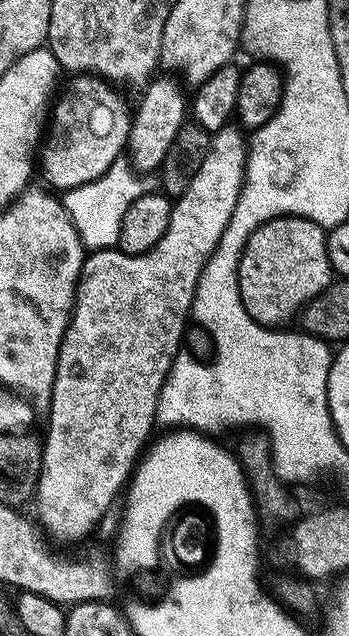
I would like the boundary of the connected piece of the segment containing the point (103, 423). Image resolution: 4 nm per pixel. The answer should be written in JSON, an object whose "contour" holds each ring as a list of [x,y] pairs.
{"contour":[[[231,126],[213,133],[208,158],[204,161],[200,174],[196,174],[192,186],[188,186],[188,194],[177,197],[172,210],[172,222],[168,222],[168,234],[164,234],[164,238],[160,238],[160,242],[155,248],[148,250],[148,254],[140,254],[139,256],[129,256],[121,250],[98,250],[87,255],[86,264],[82,267],[82,279],[78,281],[78,295],[74,298],[70,328],[66,331],[58,359],[54,396],[50,400],[48,409],[50,433],[47,434],[46,440],[44,439],[42,475],[38,477],[36,485],[36,505],[38,504],[36,520],[51,541],[88,539],[93,534],[94,527],[109,514],[114,499],[118,495],[118,499],[123,495],[124,489],[129,485],[134,475],[134,469],[140,462],[144,449],[151,443],[152,437],[155,435],[153,432],[156,432],[160,394],[164,390],[166,379],[170,376],[174,359],[183,351],[182,339],[186,336],[186,320],[188,324],[194,311],[194,295],[198,289],[202,272],[208,266],[212,254],[216,254],[216,246],[220,246],[220,238],[224,238],[224,230],[228,230],[228,222],[232,222],[232,214],[236,214],[236,206],[240,202],[240,194],[246,181],[247,155],[248,140],[241,127]]]}

